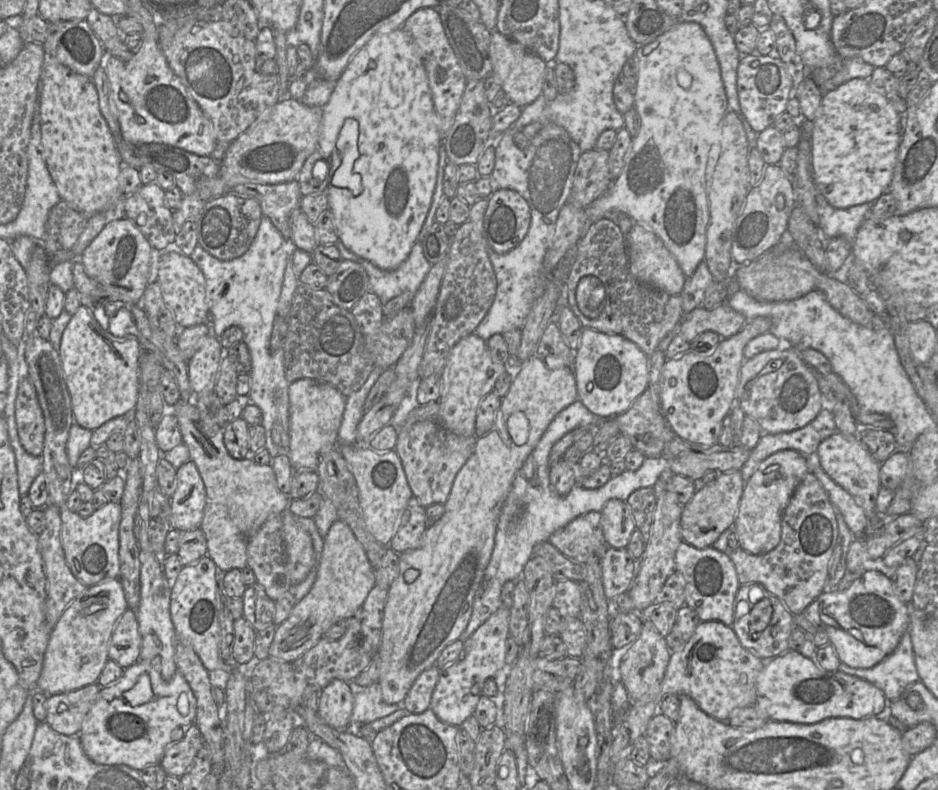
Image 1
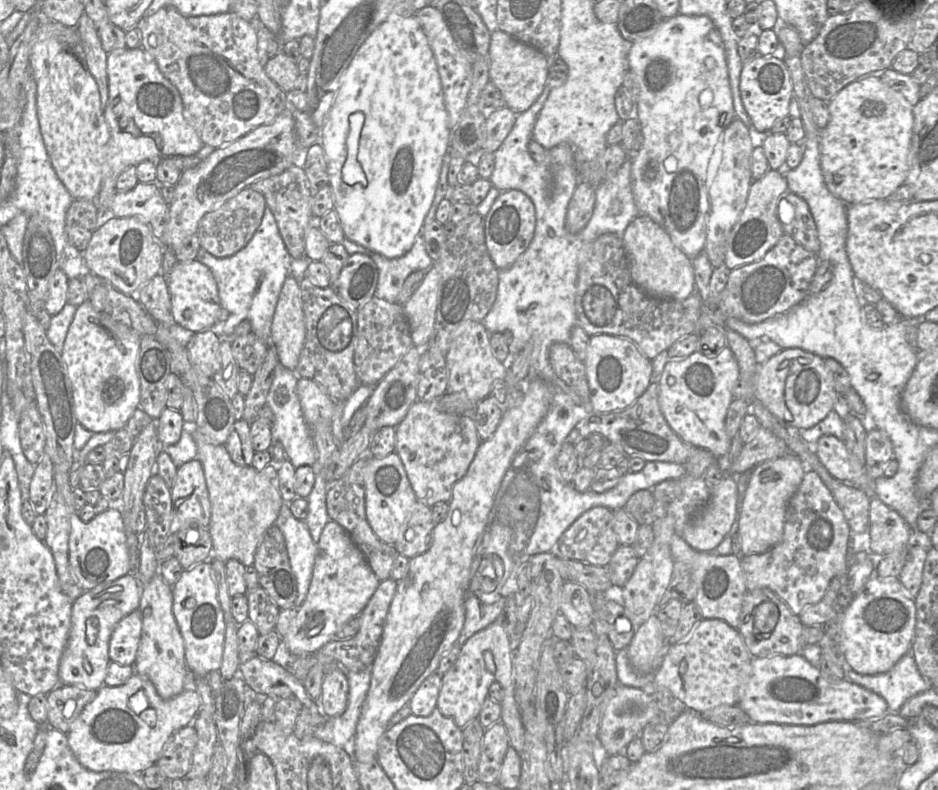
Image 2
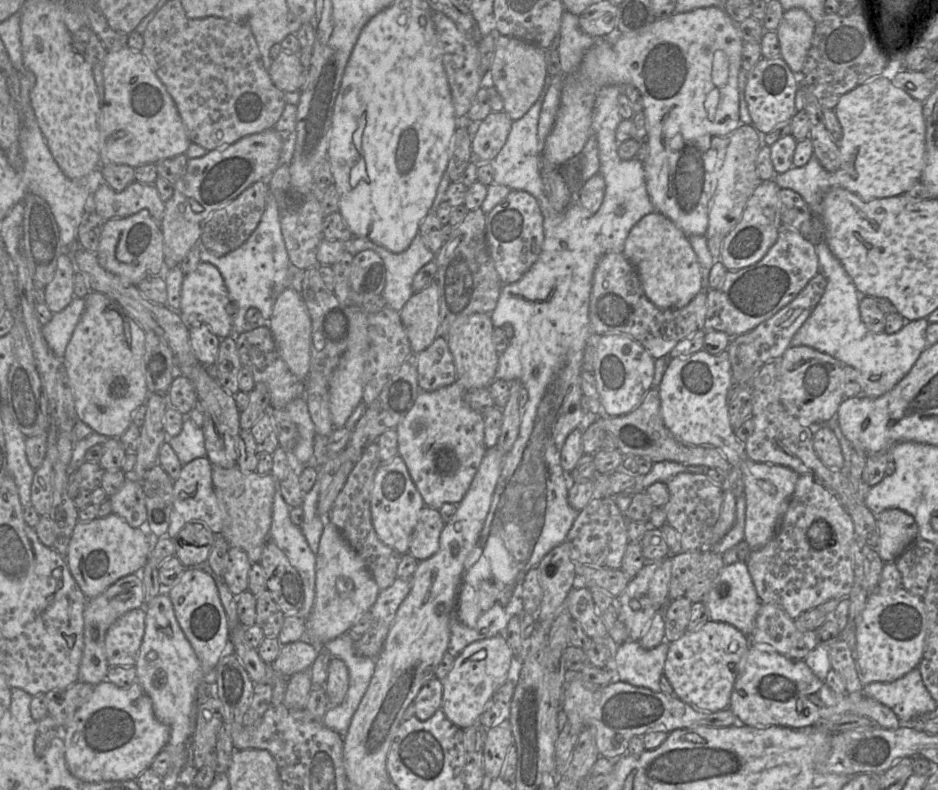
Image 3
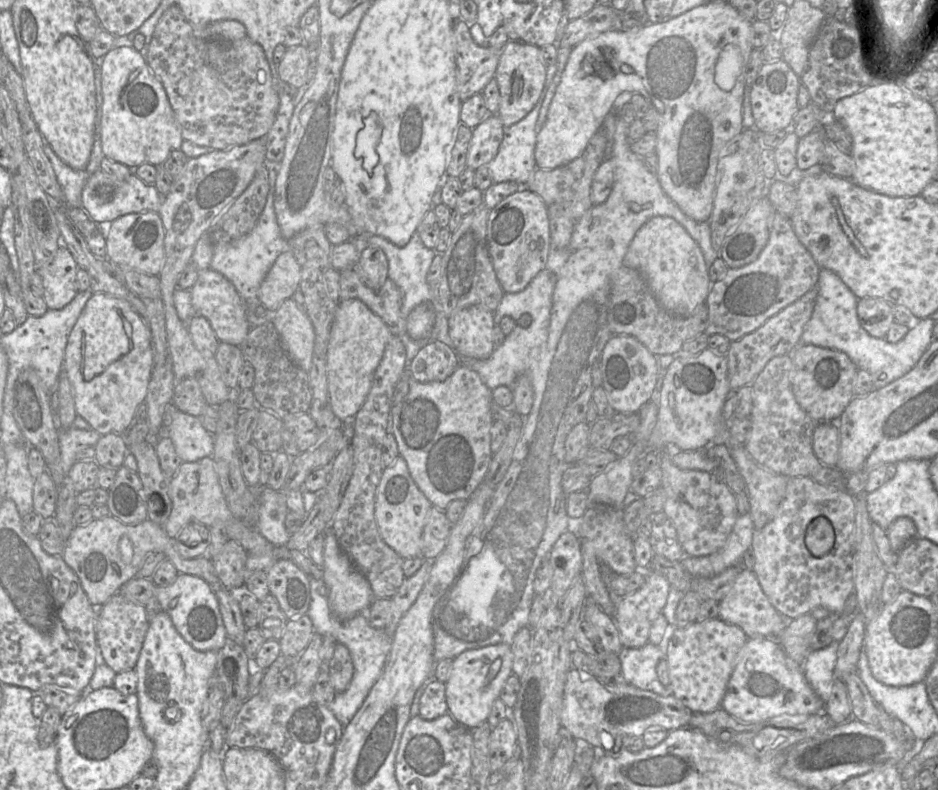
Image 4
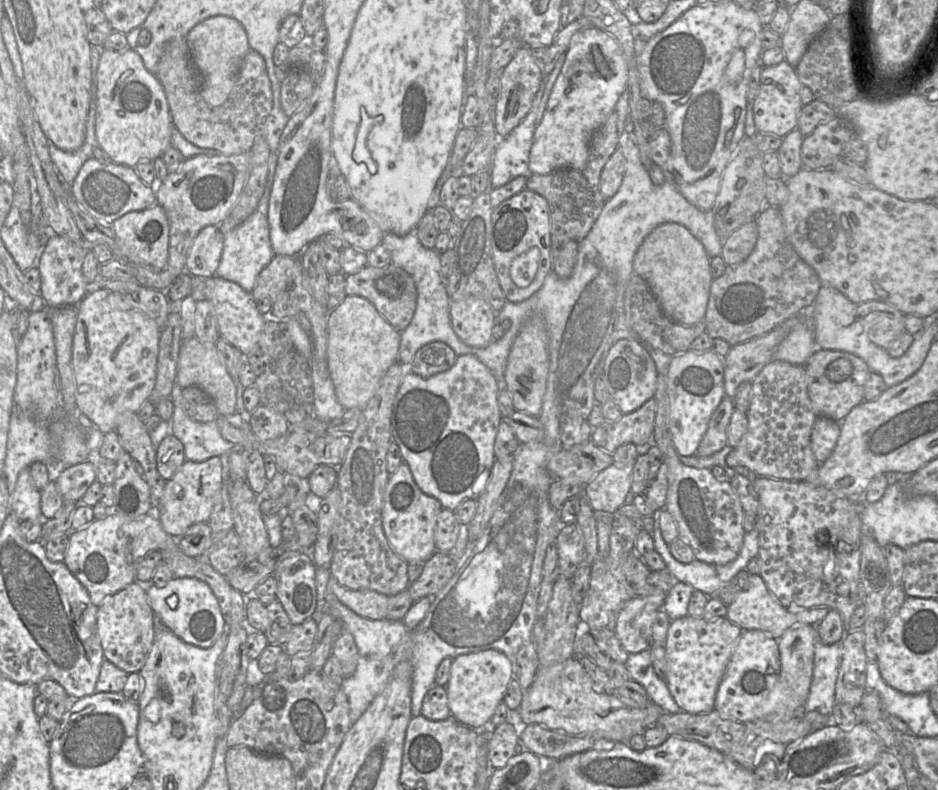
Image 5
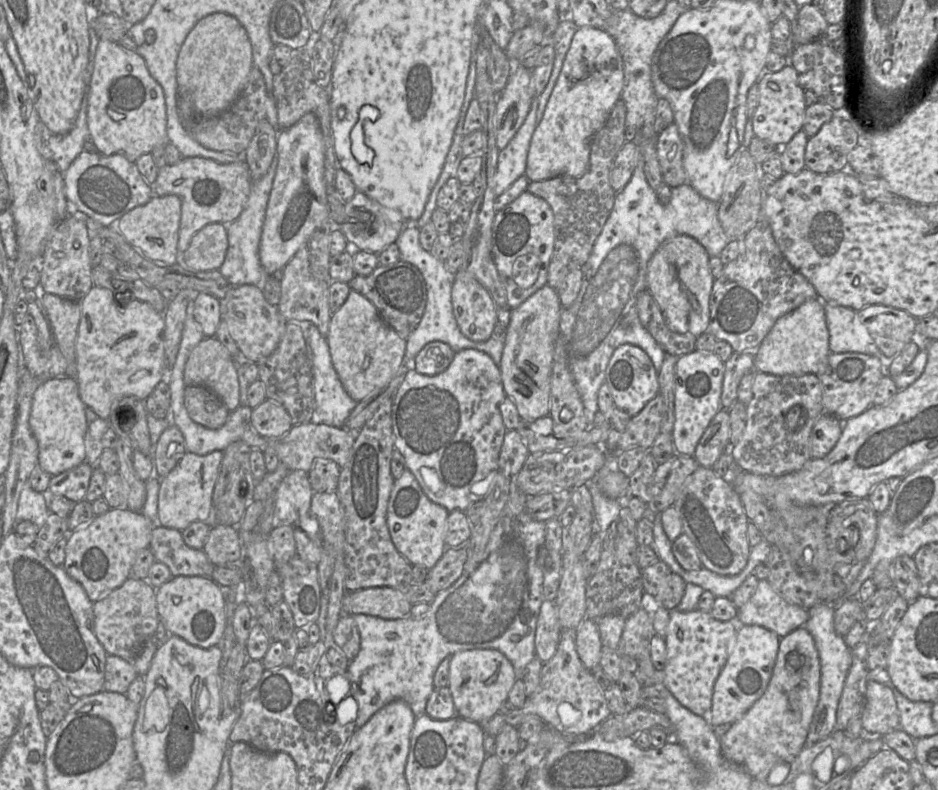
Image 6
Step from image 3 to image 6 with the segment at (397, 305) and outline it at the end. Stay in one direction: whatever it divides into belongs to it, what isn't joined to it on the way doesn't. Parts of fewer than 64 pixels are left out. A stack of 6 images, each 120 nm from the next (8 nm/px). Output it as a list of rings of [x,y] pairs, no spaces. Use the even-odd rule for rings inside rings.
[[[406,224],[395,241],[400,252],[400,259],[417,267],[426,284],[427,300],[423,316],[415,330],[406,339],[405,363],[410,363],[410,365],[421,349],[430,342],[446,343],[455,353],[464,349],[476,349],[478,345],[462,334],[454,317],[452,307],[454,274],[447,270],[444,261],[421,247],[419,232],[420,228],[416,225]]]

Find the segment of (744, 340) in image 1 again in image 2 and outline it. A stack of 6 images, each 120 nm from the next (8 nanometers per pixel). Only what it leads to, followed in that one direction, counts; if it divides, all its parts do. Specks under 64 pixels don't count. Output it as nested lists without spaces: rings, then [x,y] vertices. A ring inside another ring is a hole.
[[[729,346],[714,358],[695,351],[686,358],[669,359],[657,383],[660,409],[673,432],[684,442],[706,449],[716,457],[727,455],[731,439],[725,430],[725,419],[734,399],[733,389],[739,373],[737,360]],[[669,377],[676,380],[671,386]]]

